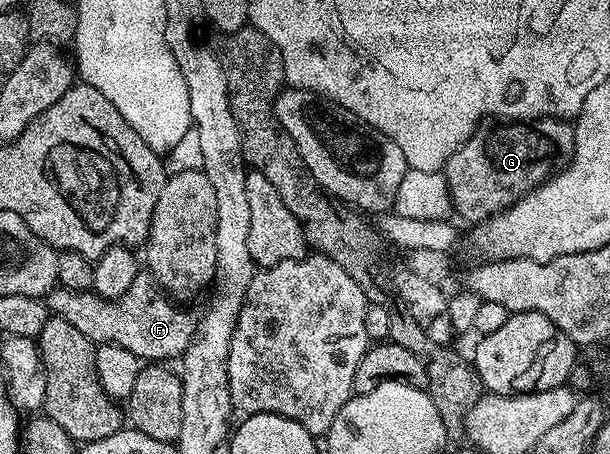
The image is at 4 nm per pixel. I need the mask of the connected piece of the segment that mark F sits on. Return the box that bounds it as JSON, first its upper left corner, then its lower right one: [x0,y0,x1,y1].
[45,273,197,361]

